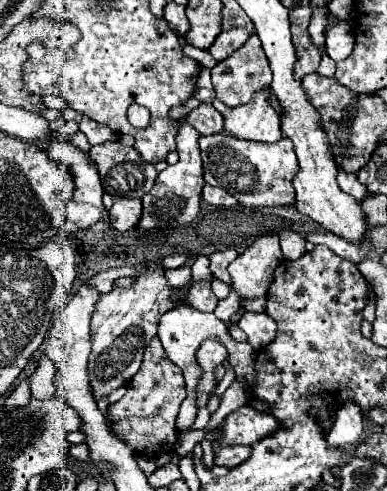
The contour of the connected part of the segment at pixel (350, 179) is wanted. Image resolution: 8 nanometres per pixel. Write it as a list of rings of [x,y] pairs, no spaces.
[[[339,171],[337,175],[337,183],[341,187],[341,191],[353,195],[357,201],[363,201],[363,197],[367,195],[365,187],[357,181],[357,175],[355,173],[345,173],[345,171]]]

